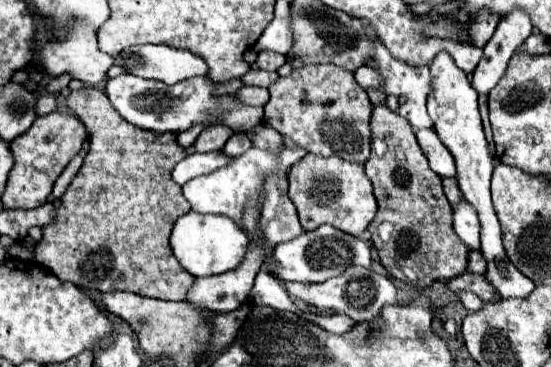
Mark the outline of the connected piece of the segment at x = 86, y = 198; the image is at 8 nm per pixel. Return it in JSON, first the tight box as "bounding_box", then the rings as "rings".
{"bounding_box":[34,89,194,301],"rings":[[[98,89],[72,91],[66,97],[66,105],[86,125],[90,133],[90,151],[84,157],[78,175],[62,195],[62,203],[56,207],[54,219],[42,227],[44,235],[34,249],[36,263],[54,273],[60,281],[70,281],[76,287],[94,289],[100,293],[130,291],[154,299],[184,301],[194,277],[182,269],[170,249],[168,239],[176,219],[190,211],[190,205],[186,205],[186,199],[182,197],[182,187],[170,177],[172,167],[182,161],[186,151],[176,143],[174,133],[154,135],[134,129],[114,111],[107,95]]]}

